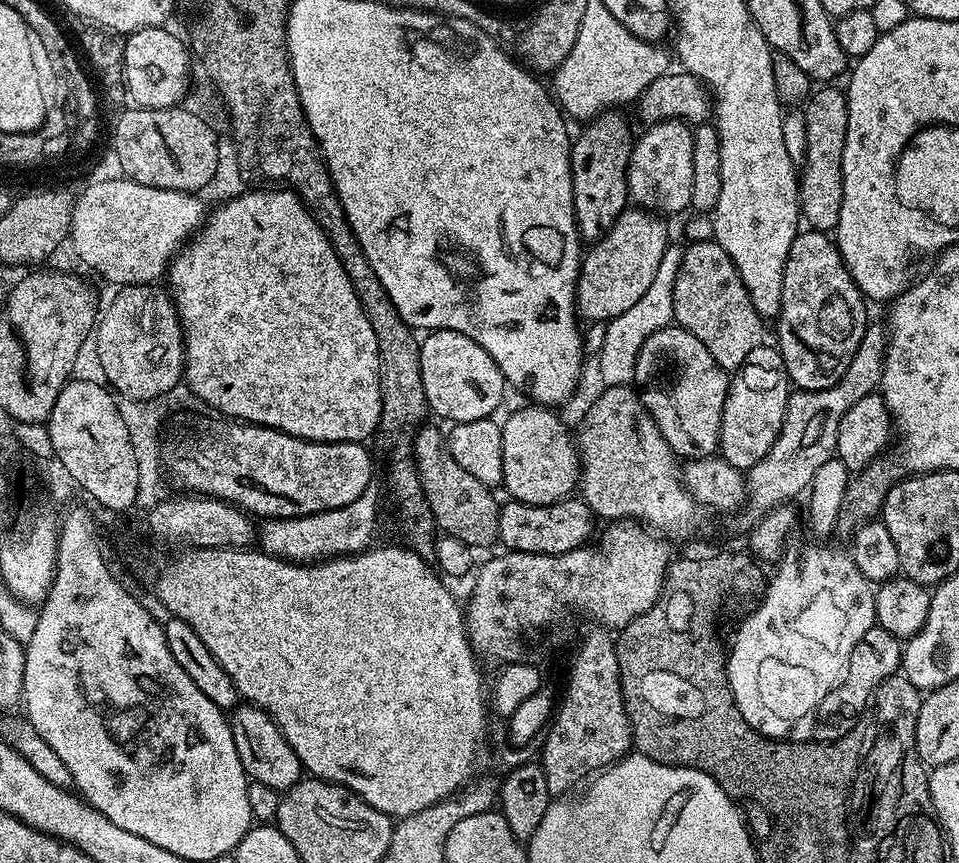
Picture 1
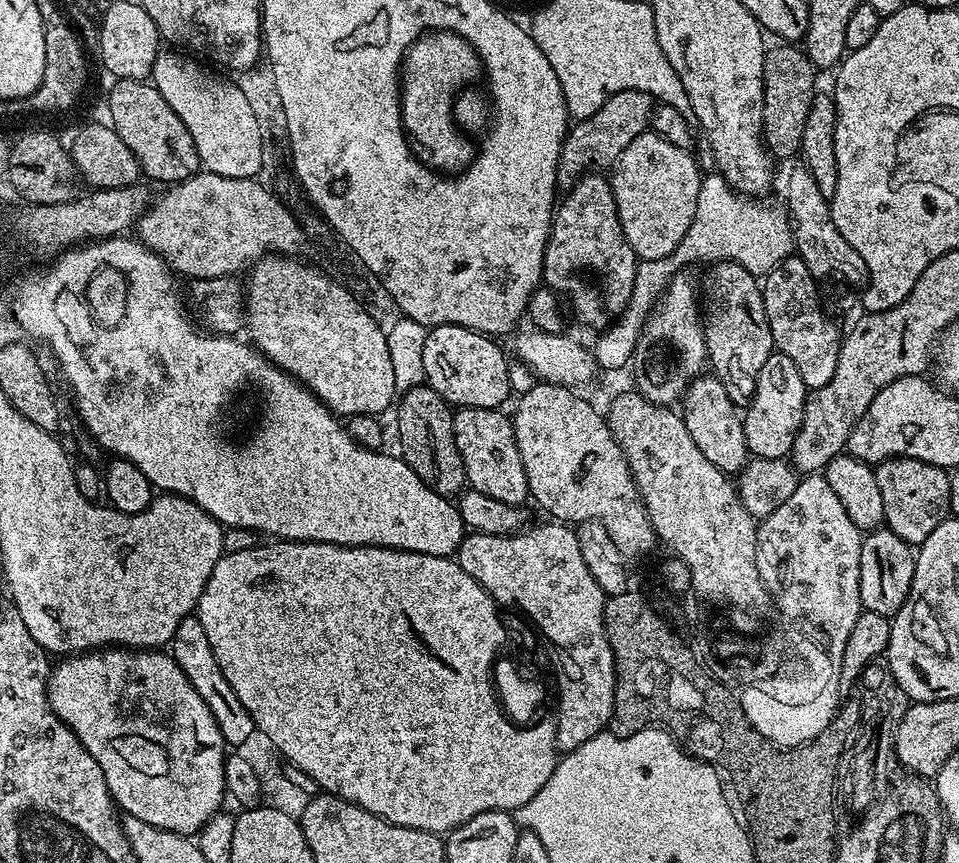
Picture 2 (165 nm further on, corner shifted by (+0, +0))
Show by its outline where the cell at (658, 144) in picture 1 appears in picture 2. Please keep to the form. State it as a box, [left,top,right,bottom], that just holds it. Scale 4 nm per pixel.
[610,130,702,261]

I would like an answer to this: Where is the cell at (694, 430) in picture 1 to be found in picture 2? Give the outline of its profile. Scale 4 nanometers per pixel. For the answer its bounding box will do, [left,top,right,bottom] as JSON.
[682,374,750,474]

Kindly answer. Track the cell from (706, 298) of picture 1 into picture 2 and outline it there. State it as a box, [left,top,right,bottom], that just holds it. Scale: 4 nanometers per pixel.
[702,260,774,410]

